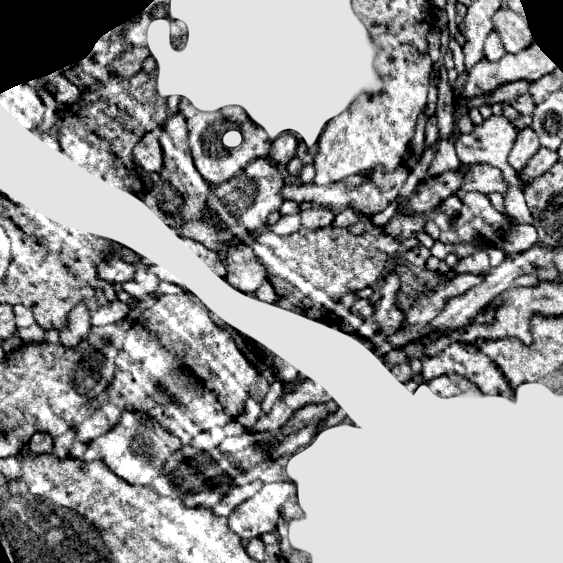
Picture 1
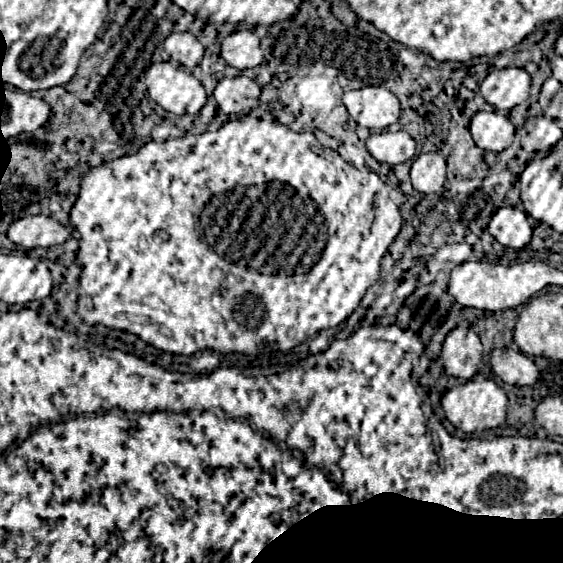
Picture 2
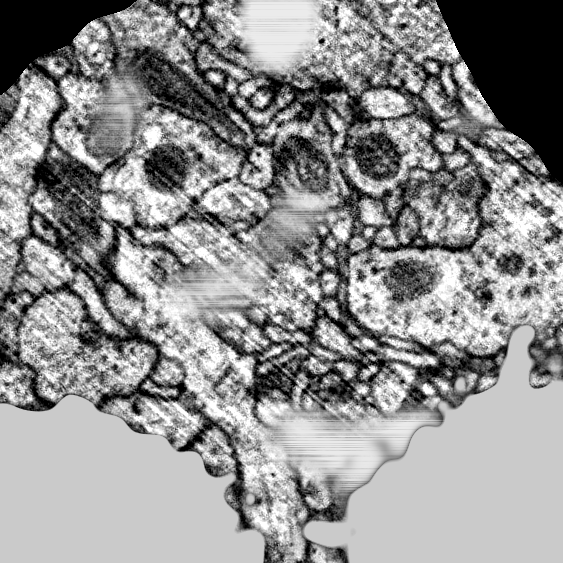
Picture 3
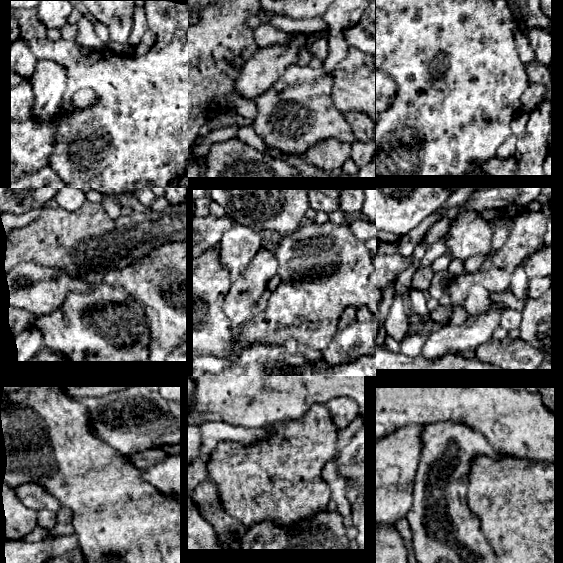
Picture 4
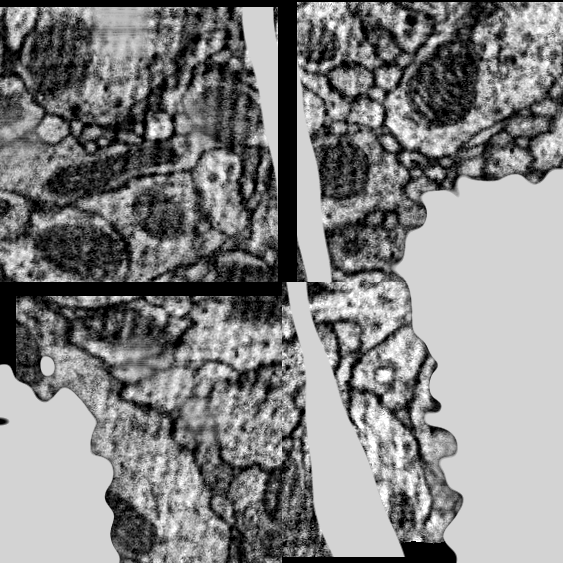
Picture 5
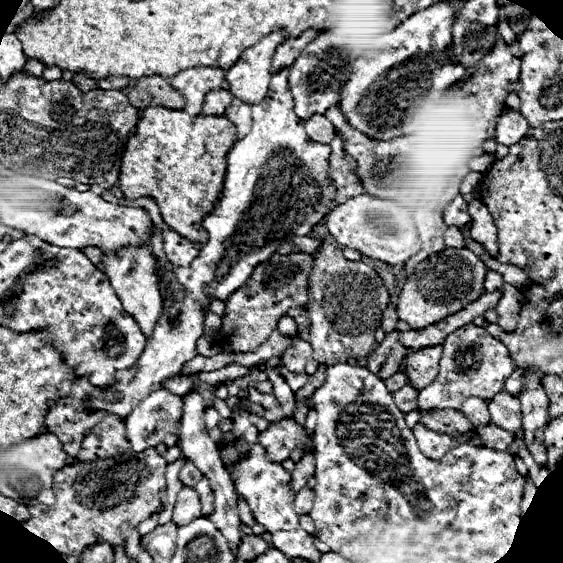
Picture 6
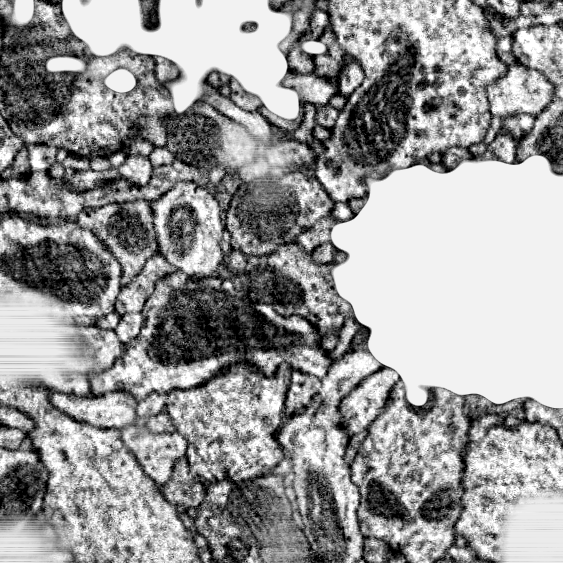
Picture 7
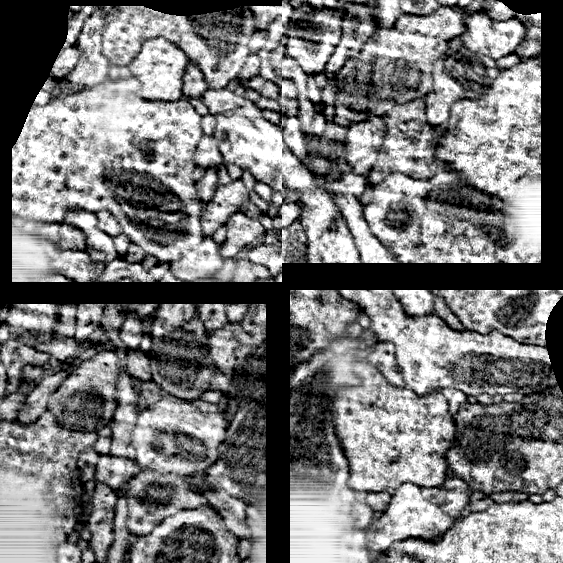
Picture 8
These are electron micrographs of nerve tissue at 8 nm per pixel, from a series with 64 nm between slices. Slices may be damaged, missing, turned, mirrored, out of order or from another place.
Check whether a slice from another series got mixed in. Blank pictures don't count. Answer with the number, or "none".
2

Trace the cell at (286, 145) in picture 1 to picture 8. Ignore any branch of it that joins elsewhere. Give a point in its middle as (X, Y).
(91, 311)

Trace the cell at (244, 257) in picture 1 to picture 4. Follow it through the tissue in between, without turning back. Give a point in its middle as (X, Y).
(238, 306)

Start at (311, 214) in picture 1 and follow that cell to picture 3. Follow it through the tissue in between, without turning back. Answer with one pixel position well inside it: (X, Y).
(330, 279)

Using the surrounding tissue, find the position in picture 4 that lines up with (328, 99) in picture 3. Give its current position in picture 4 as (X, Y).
(214, 128)

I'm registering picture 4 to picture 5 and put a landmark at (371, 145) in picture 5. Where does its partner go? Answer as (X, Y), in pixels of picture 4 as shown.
(349, 233)

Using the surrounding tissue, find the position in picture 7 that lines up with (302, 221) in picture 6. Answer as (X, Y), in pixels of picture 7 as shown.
(219, 293)

